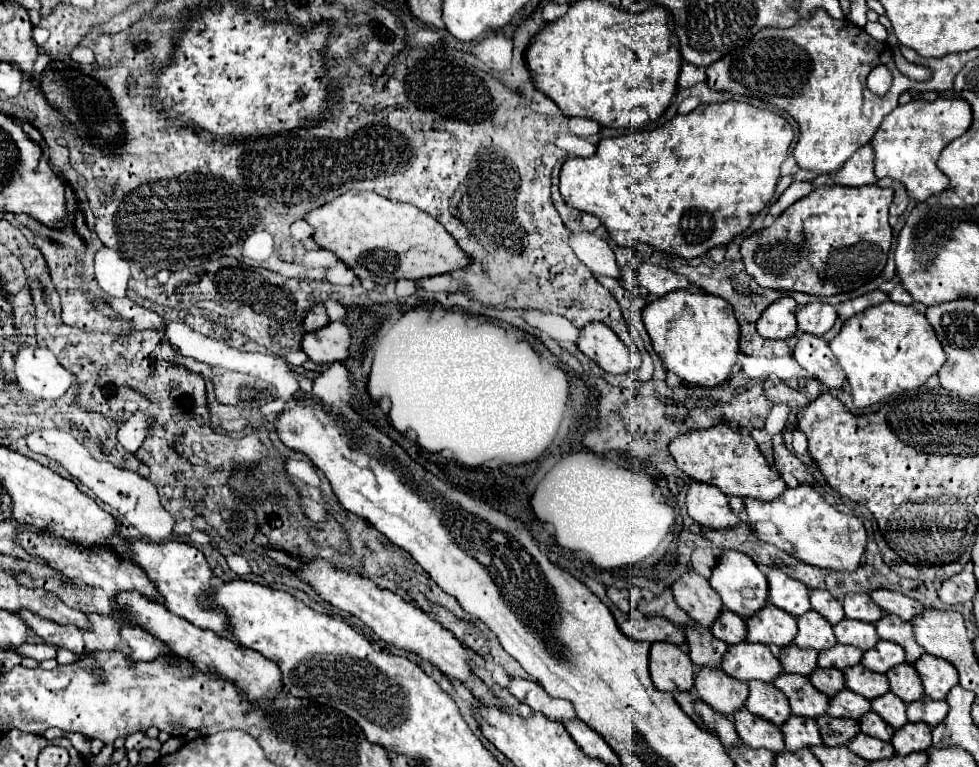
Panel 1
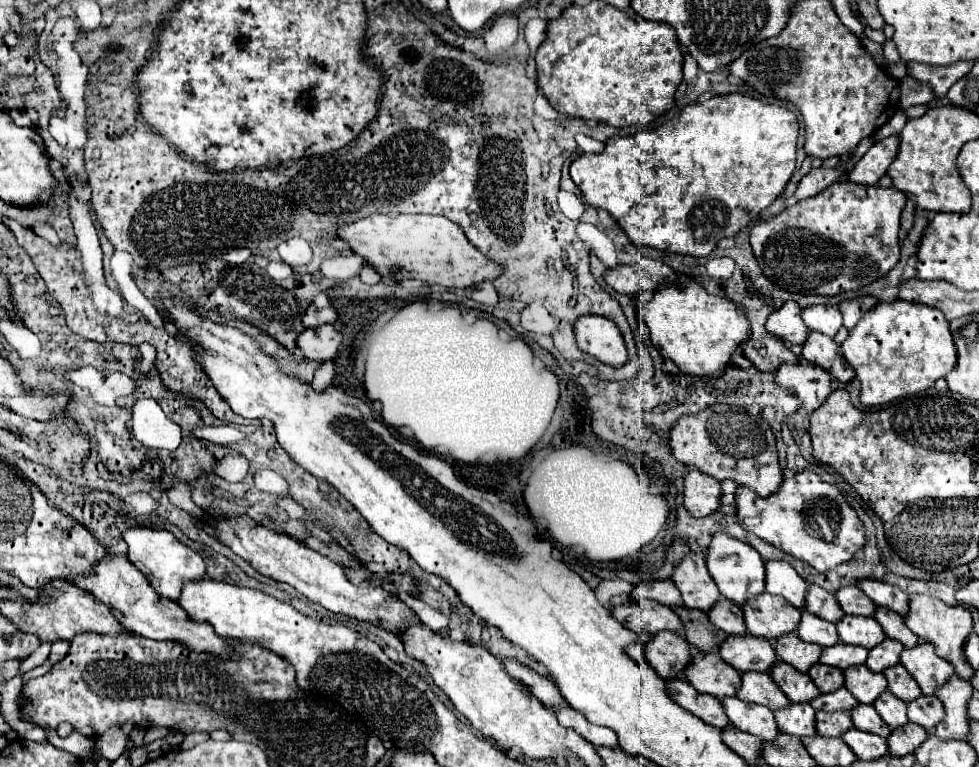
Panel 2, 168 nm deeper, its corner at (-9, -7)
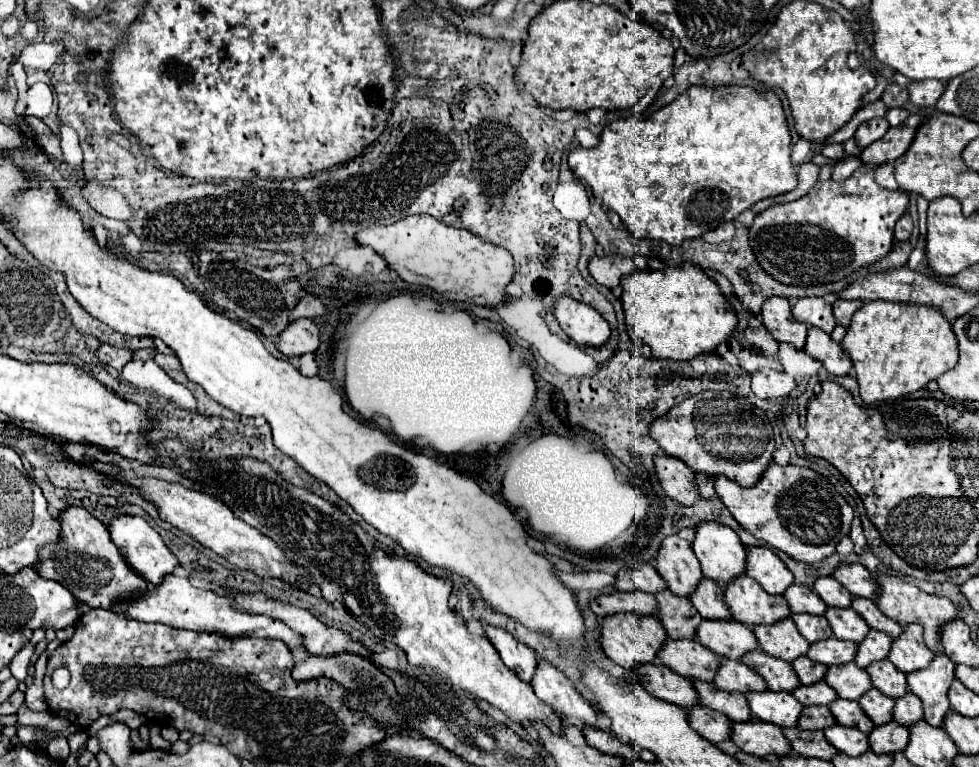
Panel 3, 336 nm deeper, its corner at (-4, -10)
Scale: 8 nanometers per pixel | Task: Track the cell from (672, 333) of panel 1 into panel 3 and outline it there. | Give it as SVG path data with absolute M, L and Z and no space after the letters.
M684 262L678 266L668 266L662 270L640 270L624 276L622 280L622 304L626 312L628 328L652 348L654 358L670 360L692 360L700 354L716 352L716 346L732 336L738 324L736 312L720 292L720 286L696 264Z

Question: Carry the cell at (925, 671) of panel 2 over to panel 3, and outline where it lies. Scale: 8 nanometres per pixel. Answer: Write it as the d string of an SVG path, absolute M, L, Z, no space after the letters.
M920 624L904 626L902 636L898 636L892 642L892 648L888 652L888 660L902 672L914 672L926 668L932 662L932 658L934 654L924 644Z

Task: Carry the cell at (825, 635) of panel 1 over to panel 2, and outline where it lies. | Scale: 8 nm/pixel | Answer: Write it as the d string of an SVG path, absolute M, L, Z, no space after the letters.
M805 611L801 615L799 627L797 627L797 635L801 637L801 641L817 643L821 647L831 647L831 645L839 643L839 635L837 635L835 625L825 621L825 619L817 619L809 611Z

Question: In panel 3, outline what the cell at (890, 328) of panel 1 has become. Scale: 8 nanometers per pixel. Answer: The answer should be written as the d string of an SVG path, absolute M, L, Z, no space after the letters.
M884 300L866 302L852 316L842 346L854 362L864 404L898 400L926 388L930 380L948 372L958 360L958 342L952 324L940 310Z

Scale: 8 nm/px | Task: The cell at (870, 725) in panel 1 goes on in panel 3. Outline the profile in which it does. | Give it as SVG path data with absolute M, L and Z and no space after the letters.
M838 698L838 700L834 700L828 708L830 708L832 716L836 718L836 722L842 724L842 726L858 728L858 730L864 732L864 734L868 734L868 732L874 728L872 720L868 720L868 716L866 716L864 710L858 706L858 702Z

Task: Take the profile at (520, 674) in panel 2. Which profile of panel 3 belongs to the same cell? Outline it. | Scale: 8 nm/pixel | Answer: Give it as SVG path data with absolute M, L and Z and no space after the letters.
M480 620L488 640L496 646L502 662L512 670L516 672L516 676L524 682L532 680L534 672L536 672L536 654L532 652L532 648L528 648L526 644L520 644L516 640L516 636L512 636L510 632L504 632L502 628L496 628L496 626L488 626L484 624L484 620Z

